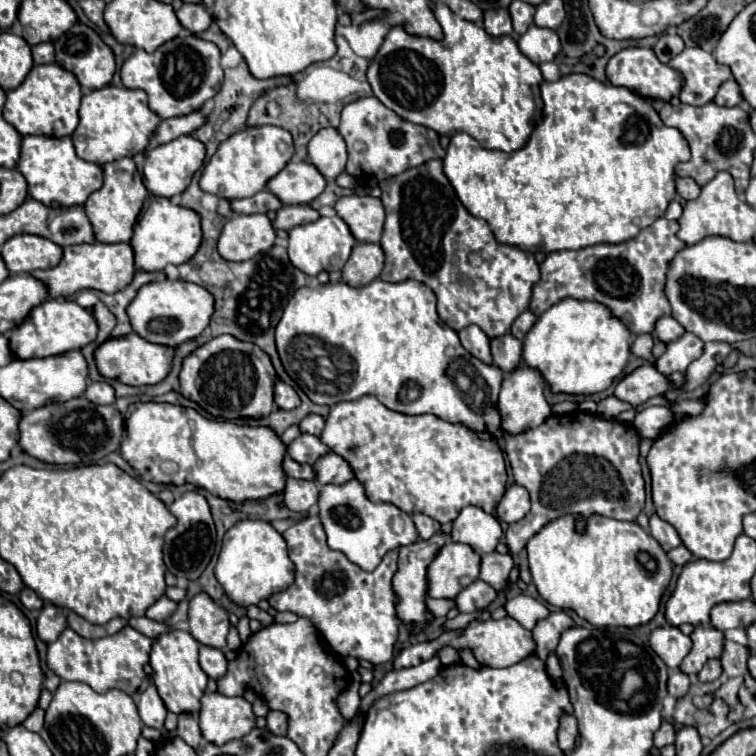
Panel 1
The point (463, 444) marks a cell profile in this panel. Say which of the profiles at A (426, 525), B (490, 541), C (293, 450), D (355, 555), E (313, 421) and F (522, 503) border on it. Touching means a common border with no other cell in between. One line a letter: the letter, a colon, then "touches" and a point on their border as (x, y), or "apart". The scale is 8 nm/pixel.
A: touches (427, 515)
B: touches (472, 505)
C: touches (324, 443)
D: touches (381, 501)
E: touches (322, 428)
F: touches (500, 500)

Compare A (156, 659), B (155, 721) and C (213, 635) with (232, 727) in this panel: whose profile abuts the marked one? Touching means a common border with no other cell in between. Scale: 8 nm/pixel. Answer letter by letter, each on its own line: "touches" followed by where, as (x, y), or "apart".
A: touches (200, 702)
B: apart
C: apart

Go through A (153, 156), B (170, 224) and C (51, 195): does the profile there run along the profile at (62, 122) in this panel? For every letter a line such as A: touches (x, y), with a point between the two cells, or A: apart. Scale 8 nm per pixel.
A: apart
B: apart
C: touches (46, 135)

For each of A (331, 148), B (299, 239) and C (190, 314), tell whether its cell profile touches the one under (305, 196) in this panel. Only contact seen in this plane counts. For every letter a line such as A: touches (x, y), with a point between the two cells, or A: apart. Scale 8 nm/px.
A: touches (317, 170)
B: apart
C: apart

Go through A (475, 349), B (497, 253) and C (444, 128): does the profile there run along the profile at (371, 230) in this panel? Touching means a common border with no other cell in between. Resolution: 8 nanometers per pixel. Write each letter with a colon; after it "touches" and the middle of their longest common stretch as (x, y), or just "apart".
A: apart
B: touches (384, 218)
C: apart

